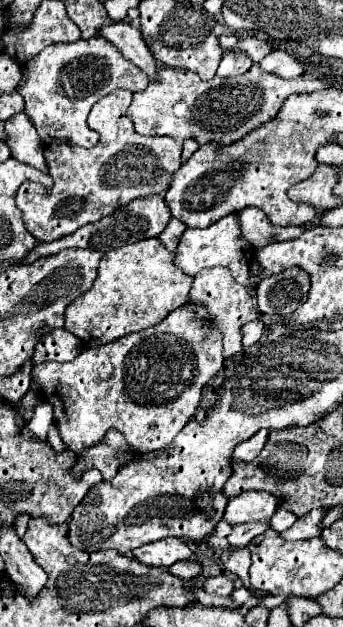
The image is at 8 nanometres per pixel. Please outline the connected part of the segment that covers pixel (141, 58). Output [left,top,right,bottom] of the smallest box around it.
[100,22,156,80]

